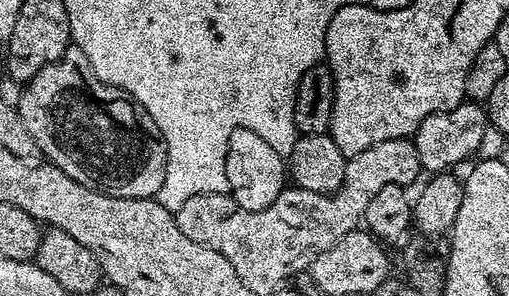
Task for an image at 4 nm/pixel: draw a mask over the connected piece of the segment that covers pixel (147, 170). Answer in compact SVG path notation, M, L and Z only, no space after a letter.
M70 45L58 61L46 65L30 82L23 84L18 102L22 125L34 137L39 154L54 164L66 177L74 177L78 185L86 185L98 193L127 199L155 199L164 184L168 168L168 150L158 125L122 89L103 83L90 69L90 61L82 49Z

